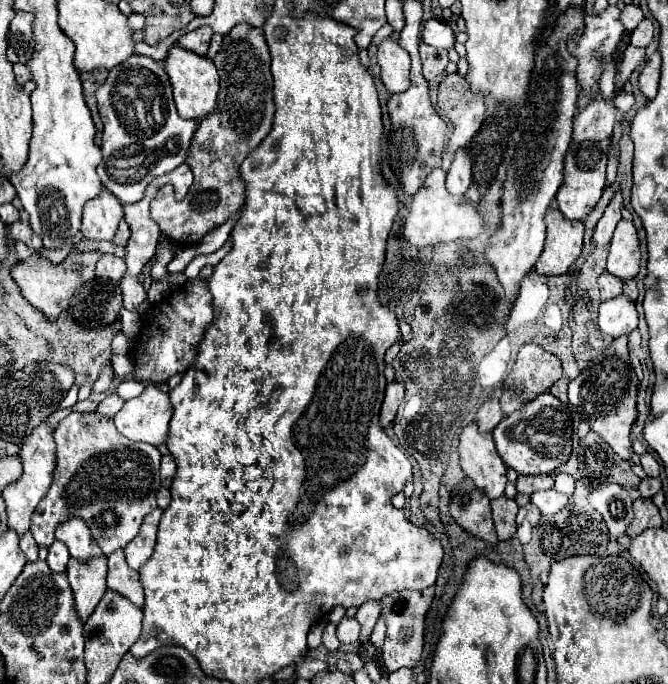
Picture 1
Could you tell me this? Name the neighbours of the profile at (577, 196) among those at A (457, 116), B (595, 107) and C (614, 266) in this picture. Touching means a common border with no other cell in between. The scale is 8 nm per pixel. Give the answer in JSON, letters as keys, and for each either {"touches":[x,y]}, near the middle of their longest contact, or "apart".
{"A":"apart","B":{"touches":[591,140]},"C":"apart"}

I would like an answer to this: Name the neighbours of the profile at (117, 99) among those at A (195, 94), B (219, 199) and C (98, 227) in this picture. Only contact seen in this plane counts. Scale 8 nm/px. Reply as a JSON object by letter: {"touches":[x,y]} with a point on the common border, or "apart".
{"A":{"touches":[173,97]},"B":{"touches":[191,141]},"C":{"touches":[114,195]}}

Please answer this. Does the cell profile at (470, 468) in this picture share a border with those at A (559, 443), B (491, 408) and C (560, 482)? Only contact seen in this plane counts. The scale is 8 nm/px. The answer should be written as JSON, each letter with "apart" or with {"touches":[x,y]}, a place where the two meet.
{"A":{"touches":[497,451]},"B":{"touches":[480,430]},"C":"apart"}

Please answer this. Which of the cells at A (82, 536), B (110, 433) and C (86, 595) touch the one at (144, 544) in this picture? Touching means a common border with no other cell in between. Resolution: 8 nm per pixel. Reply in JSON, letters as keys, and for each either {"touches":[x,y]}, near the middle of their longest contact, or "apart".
{"A":"apart","B":{"touches":[139,528]},"C":"apart"}

